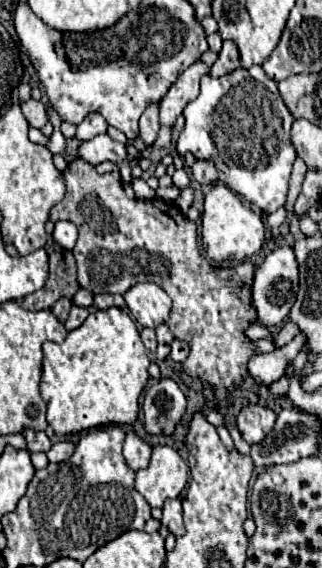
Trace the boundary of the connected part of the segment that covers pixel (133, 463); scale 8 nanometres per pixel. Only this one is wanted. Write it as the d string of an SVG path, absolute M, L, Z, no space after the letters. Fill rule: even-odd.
M126 434L126 440L124 440L124 458L126 458L126 464L134 472L148 466L150 454L152 454L152 448L138 434Z

